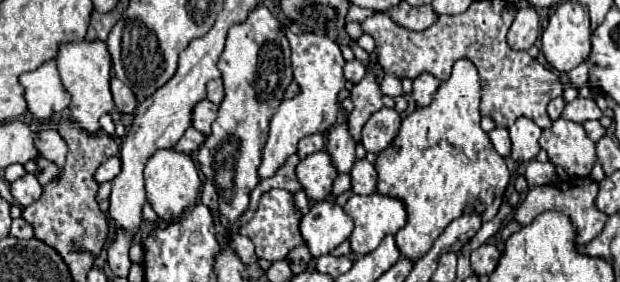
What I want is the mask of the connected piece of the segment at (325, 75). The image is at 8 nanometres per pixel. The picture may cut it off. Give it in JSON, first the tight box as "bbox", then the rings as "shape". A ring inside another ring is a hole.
{"bbox":[259,29,345,177],"shape":[[[285,29],[285,35],[291,43],[291,67],[293,67],[293,77],[299,85],[299,95],[295,95],[293,99],[283,99],[281,105],[277,107],[277,113],[271,119],[269,139],[263,151],[259,177],[275,175],[275,171],[285,163],[285,159],[297,151],[299,139],[317,131],[325,133],[331,125],[335,125],[339,113],[337,95],[345,87],[345,77],[343,77],[345,59],[341,55],[339,45],[333,39],[315,33],[293,35],[289,29]]]}

